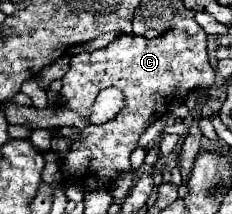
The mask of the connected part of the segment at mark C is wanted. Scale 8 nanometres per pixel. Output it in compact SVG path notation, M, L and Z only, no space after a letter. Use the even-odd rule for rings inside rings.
M184 19L154 39L130 33L120 35L104 49L74 55L66 75L62 77L60 105L86 119L98 91L118 87L124 93L124 107L120 115L102 125L70 127L80 135L80 141L72 141L70 151L60 157L60 185L76 185L82 191L110 189L122 173L136 175L138 171L130 165L130 153L138 147L138 139L148 129L148 121L170 115L172 109L178 109L184 103L190 91L212 85L214 69L208 63L206 33L194 19Z

